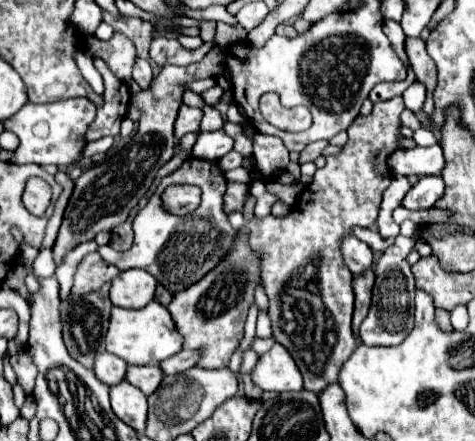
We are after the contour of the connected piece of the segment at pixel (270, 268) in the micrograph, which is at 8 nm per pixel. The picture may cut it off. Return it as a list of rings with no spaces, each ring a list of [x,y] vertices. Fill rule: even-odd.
[[[401,96],[373,104],[373,110],[369,116],[365,118],[359,116],[349,126],[347,130],[349,140],[343,146],[343,152],[339,152],[337,156],[327,156],[325,168],[317,170],[313,176],[313,182],[303,188],[295,210],[291,210],[283,218],[267,216],[261,222],[251,220],[247,224],[251,228],[249,246],[259,256],[259,272],[265,284],[265,292],[269,296],[269,316],[273,324],[273,338],[289,350],[289,354],[293,356],[293,360],[297,362],[303,374],[303,388],[311,390],[313,394],[319,394],[327,388],[327,384],[337,382],[337,374],[343,362],[361,344],[361,340],[355,338],[351,328],[351,316],[353,316],[351,272],[347,270],[341,258],[339,240],[343,236],[349,236],[353,226],[365,228],[375,224],[377,220],[383,190],[391,184],[391,176],[393,176],[385,164],[385,158],[397,148],[397,138],[401,136],[399,114],[403,112],[403,108],[405,106]],[[307,264],[315,266],[315,286],[299,286],[299,276]]]

